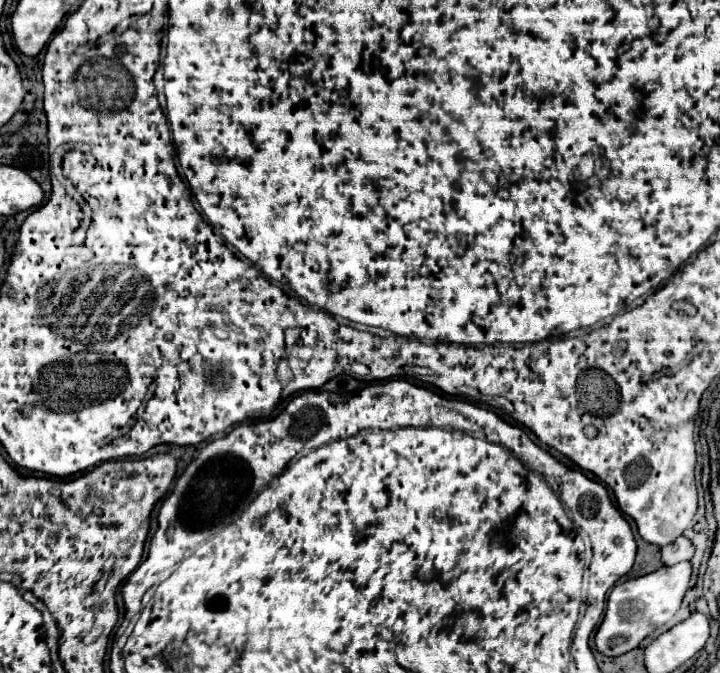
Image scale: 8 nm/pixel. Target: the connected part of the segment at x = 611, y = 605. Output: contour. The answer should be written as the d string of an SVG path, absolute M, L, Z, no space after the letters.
M679 562L675 566L663 566L651 574L617 584L607 600L603 622L595 634L595 646L605 656L621 656L639 646L639 642L653 630L669 622L679 610L691 580L691 562Z

